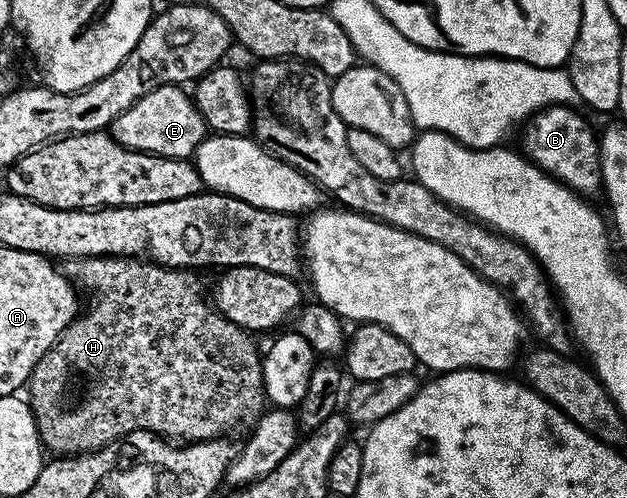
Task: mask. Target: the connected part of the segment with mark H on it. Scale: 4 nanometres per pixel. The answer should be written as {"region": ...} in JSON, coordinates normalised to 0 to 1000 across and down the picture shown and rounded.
{"region":[[[118,516],[105,522],[100,546],[124,582],[142,586],[142,614],[134,614],[123,637],[94,673],[94,681],[56,729],[53,749],[43,767],[43,803],[53,821],[54,841],[59,845],[59,865],[67,896],[85,914],[128,914],[152,910],[166,894],[180,886],[191,886],[204,869],[226,861],[249,869],[252,878],[281,882],[289,890],[311,886],[344,886],[364,880],[365,869],[378,869],[383,861],[397,865],[416,843],[426,821],[423,771],[416,751],[418,703],[410,703],[405,671],[399,663],[368,649],[330,602],[330,588],[321,582],[321,564],[313,546],[301,540],[265,540],[238,520],[214,520],[209,516]]]}

